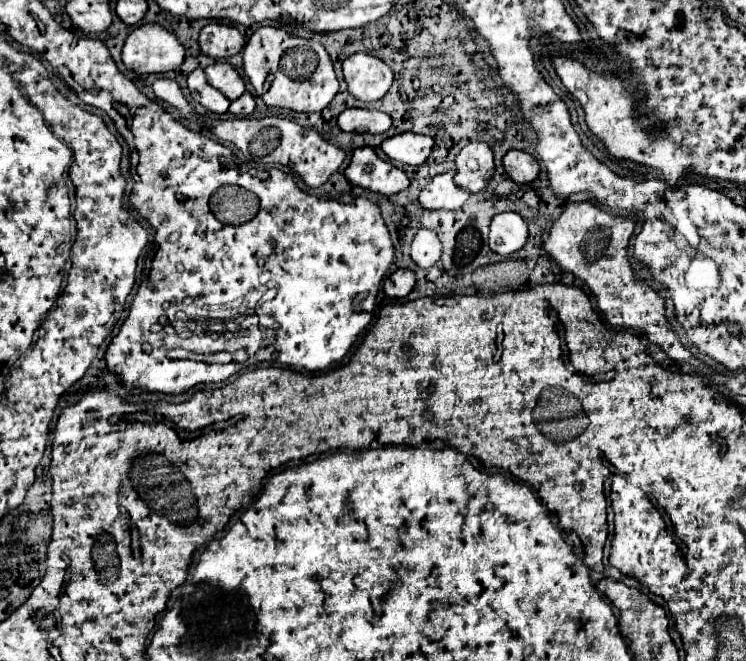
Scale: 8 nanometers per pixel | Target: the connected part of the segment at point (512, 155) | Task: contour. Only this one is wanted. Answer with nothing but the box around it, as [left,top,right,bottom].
[502,150,540,184]

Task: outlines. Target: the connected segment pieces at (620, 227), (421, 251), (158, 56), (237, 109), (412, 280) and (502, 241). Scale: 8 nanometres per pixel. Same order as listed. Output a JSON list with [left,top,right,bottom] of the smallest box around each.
[[544,202,704,367],[412,228,442,268],[122,24,184,74],[228,92,256,116],[384,270,416,298],[490,212,528,256]]

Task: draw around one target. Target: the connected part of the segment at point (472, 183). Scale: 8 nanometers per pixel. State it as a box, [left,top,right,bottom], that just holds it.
[454,142,494,194]

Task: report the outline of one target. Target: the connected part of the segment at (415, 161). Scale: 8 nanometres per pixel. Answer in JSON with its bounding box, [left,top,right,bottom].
[380,132,434,166]

